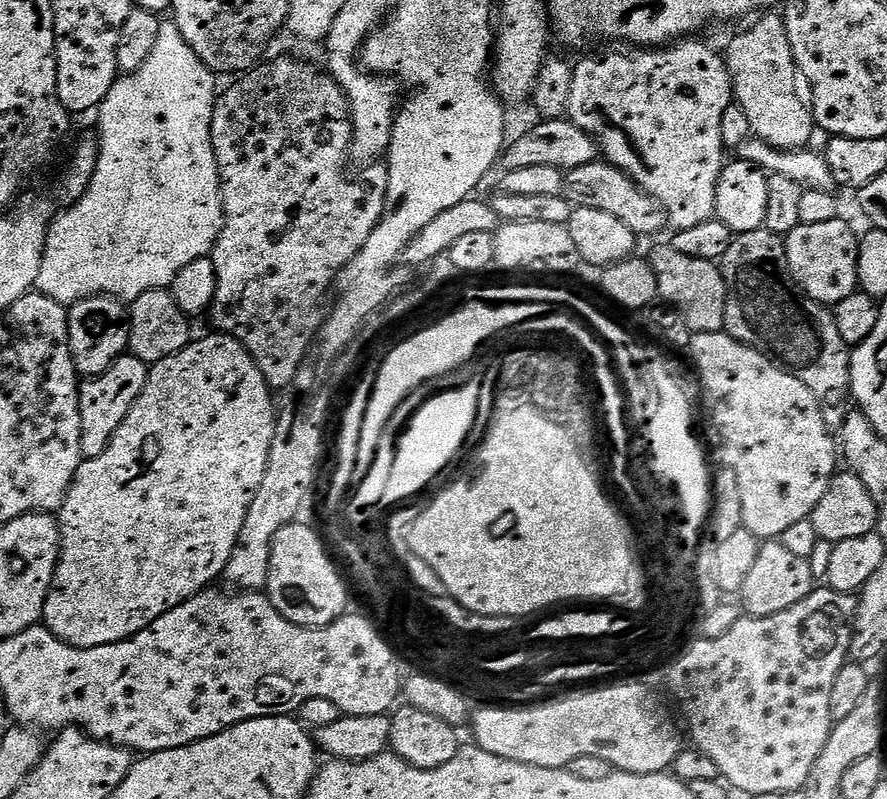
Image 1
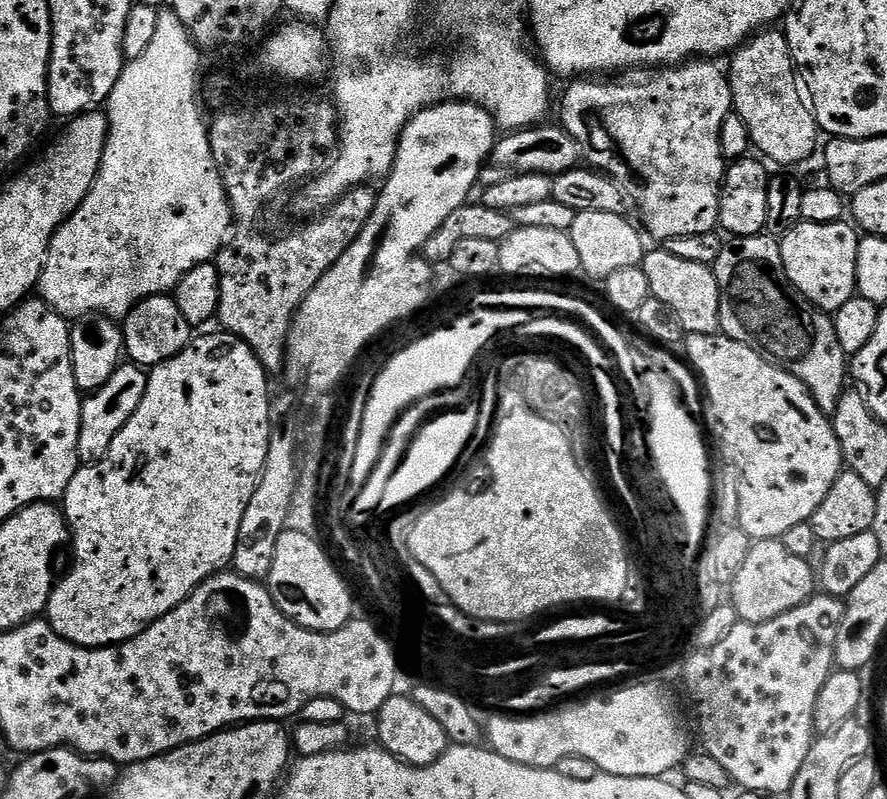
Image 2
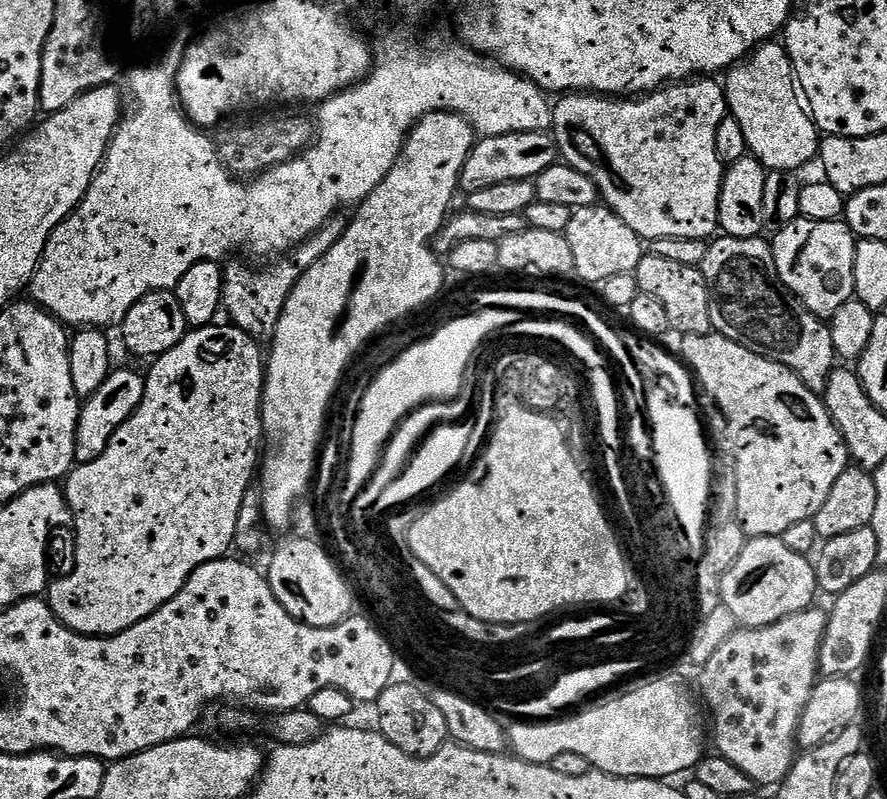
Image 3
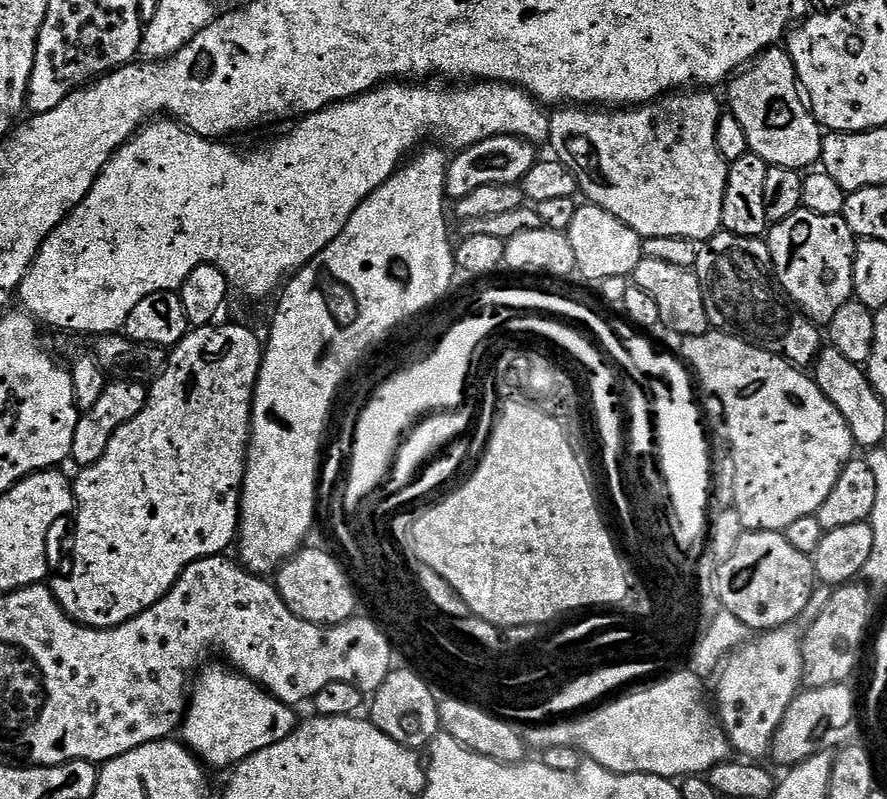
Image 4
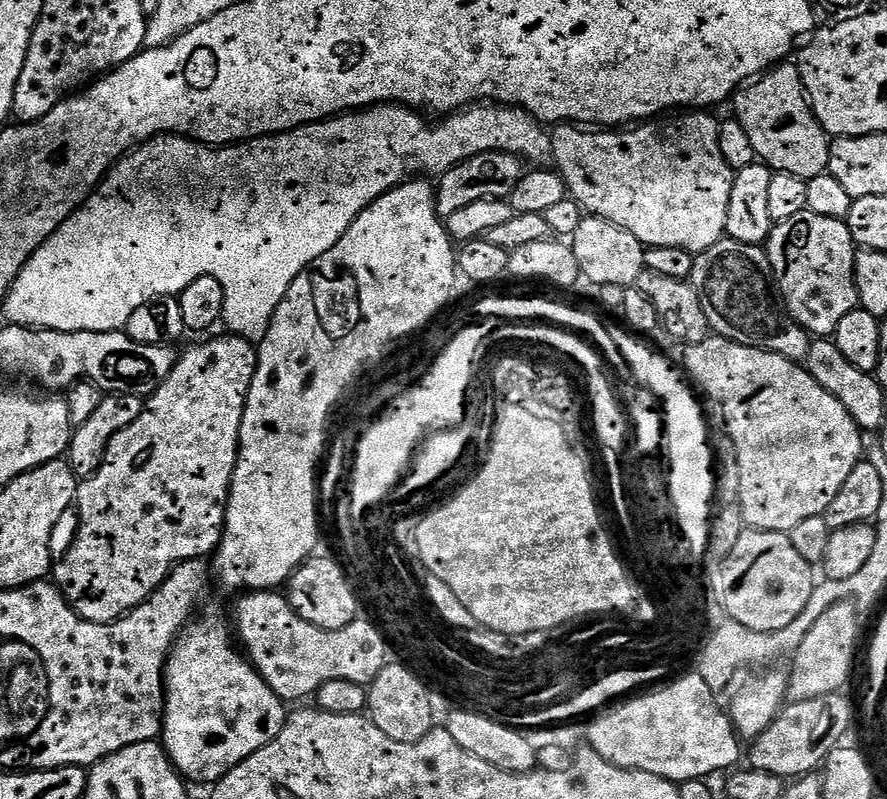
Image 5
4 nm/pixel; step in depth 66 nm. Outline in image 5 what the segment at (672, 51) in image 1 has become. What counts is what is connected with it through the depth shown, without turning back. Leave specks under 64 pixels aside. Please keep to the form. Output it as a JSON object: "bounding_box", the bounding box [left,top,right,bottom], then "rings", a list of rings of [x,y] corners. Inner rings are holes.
{"bounding_box":[551,110,734,254],"rings":[[[688,110],[683,114],[673,115],[671,118],[660,118],[655,122],[640,122],[635,126],[625,127],[623,130],[589,130],[584,126],[577,126],[571,122],[561,124],[551,129],[552,137],[552,164],[555,171],[559,172],[564,184],[568,187],[568,196],[580,203],[585,213],[606,218],[606,222],[614,222],[614,226],[622,226],[622,230],[630,230],[638,242],[653,248],[654,246],[678,246],[682,250],[699,254],[705,252],[710,246],[714,246],[719,240],[725,239],[726,210],[730,206],[730,190],[734,169],[722,158],[722,146],[720,145],[719,119],[712,117],[708,110]]]}

